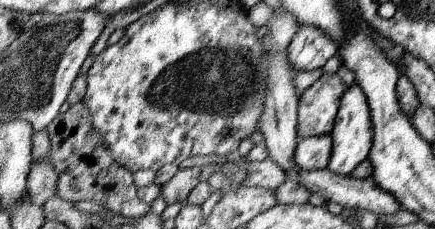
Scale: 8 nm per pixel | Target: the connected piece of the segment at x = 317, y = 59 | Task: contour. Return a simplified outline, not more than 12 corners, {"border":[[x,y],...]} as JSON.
{"border":[[300,25],[288,46],[295,71],[323,67],[338,50],[321,28]]}

